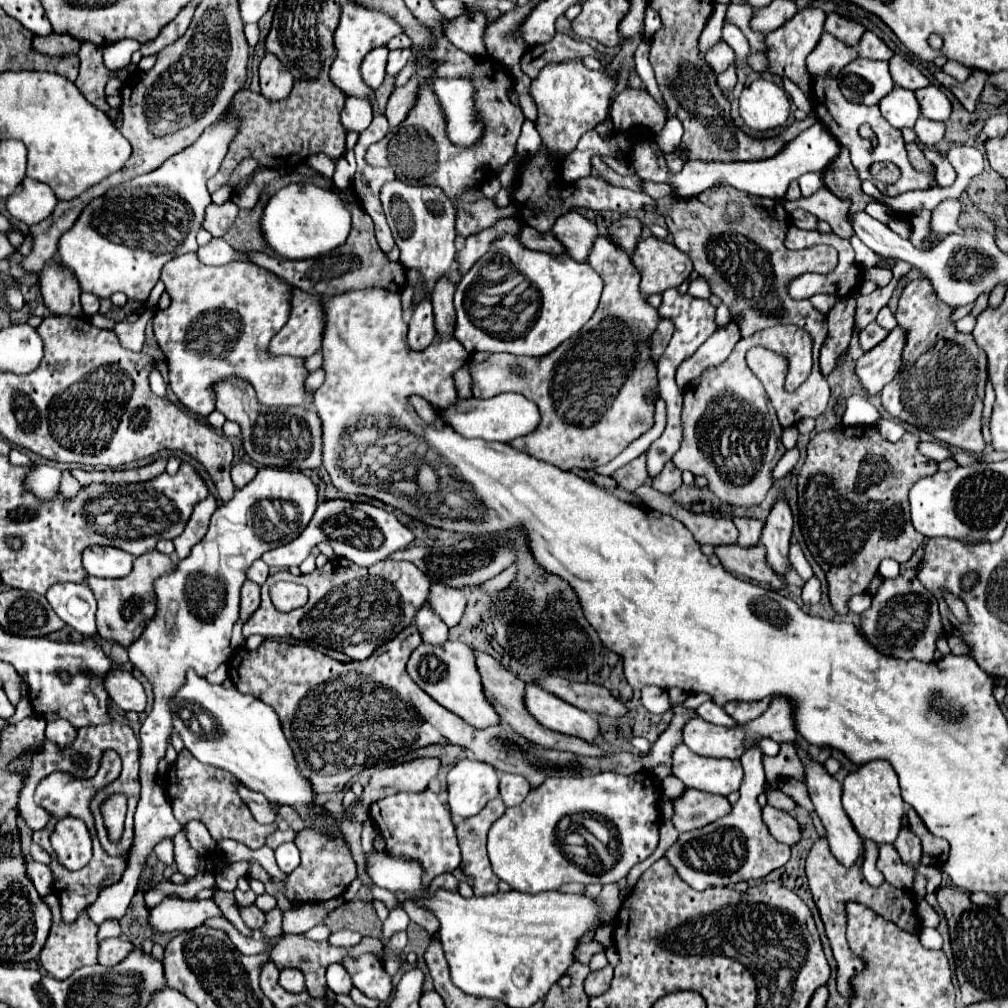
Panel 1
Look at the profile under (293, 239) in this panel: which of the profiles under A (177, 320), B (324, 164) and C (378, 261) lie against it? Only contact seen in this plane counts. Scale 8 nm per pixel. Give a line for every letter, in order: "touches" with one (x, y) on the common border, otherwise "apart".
A: apart
B: touches (334, 171)
C: touches (332, 249)

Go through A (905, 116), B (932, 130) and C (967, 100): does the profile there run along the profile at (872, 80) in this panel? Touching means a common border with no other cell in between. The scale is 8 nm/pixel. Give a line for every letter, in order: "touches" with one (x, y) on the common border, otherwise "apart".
A: touches (886, 95)
B: apart
C: apart

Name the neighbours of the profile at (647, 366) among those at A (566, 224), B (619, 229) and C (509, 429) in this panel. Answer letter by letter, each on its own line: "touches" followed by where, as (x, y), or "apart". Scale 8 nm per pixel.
A: touches (592, 246)
B: touches (617, 243)
C: touches (527, 399)

